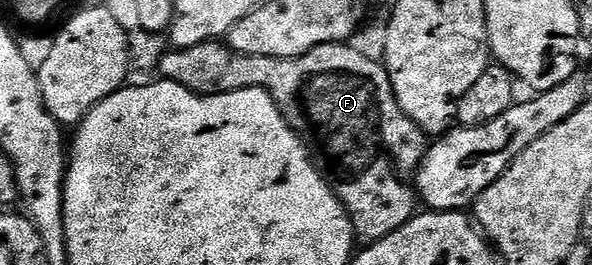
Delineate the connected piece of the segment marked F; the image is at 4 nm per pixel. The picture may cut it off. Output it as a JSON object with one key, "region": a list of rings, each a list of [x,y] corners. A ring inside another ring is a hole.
{"region":[[[219,41],[209,43],[198,43],[192,47],[180,47],[171,49],[171,52],[160,54],[157,64],[158,74],[162,78],[173,81],[185,89],[195,91],[198,95],[220,95],[226,91],[236,91],[242,87],[259,87],[271,95],[271,99],[277,105],[277,109],[283,114],[283,120],[291,126],[292,131],[300,136],[304,147],[307,149],[307,155],[311,158],[312,165],[317,169],[317,173],[327,182],[333,194],[339,198],[340,205],[347,211],[348,217],[351,218],[351,229],[356,236],[363,241],[374,241],[383,239],[389,233],[393,233],[399,227],[404,227],[417,211],[417,195],[413,190],[413,176],[418,168],[419,160],[423,158],[424,151],[429,146],[429,139],[426,134],[419,130],[419,126],[403,112],[397,105],[395,94],[391,88],[391,82],[387,76],[387,69],[383,66],[378,58],[370,59],[363,51],[358,51],[355,47],[347,47],[346,42],[341,43],[319,43],[313,49],[309,49],[303,55],[282,59],[281,57],[265,57],[264,55],[243,55],[239,51],[233,51],[230,47]]]}

